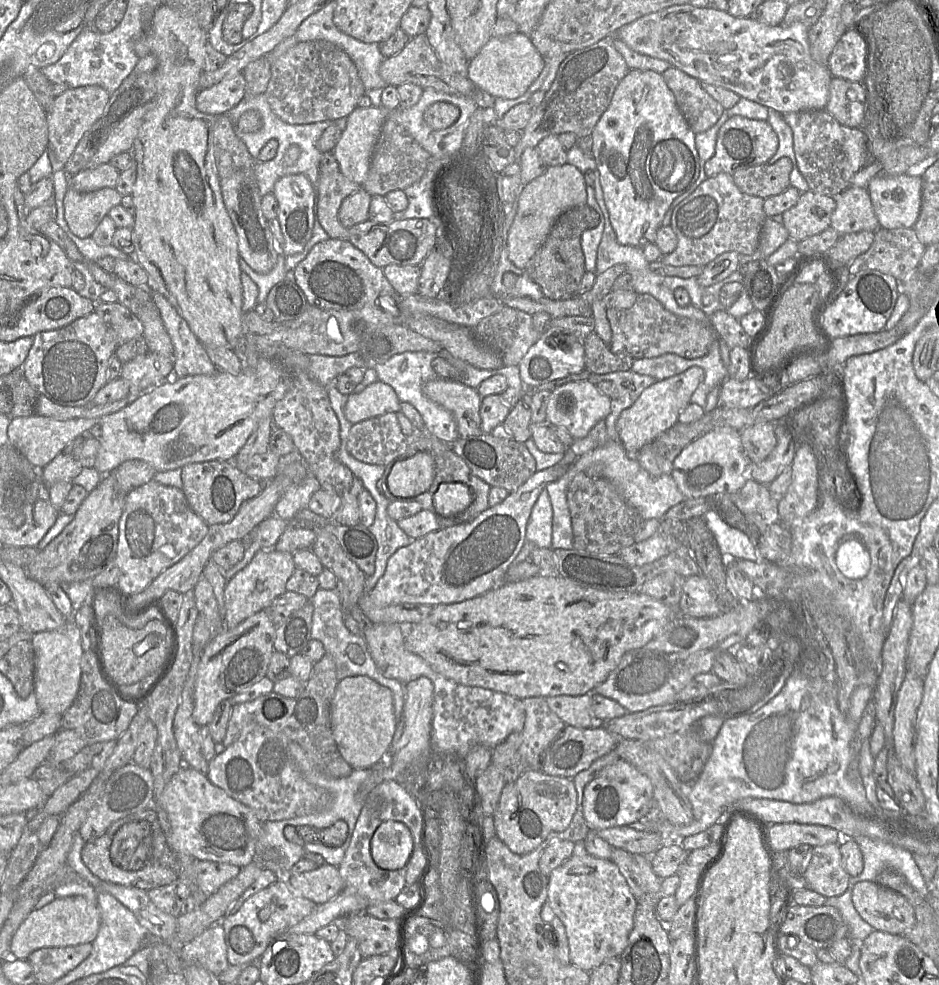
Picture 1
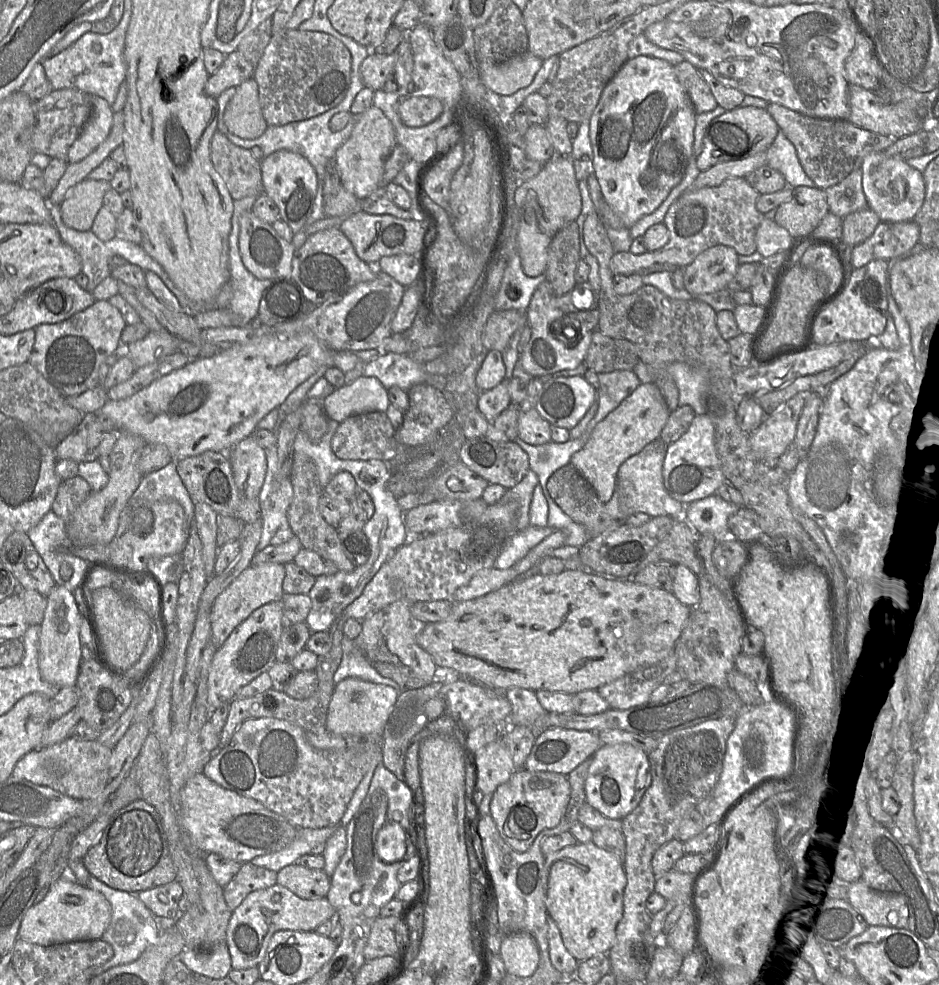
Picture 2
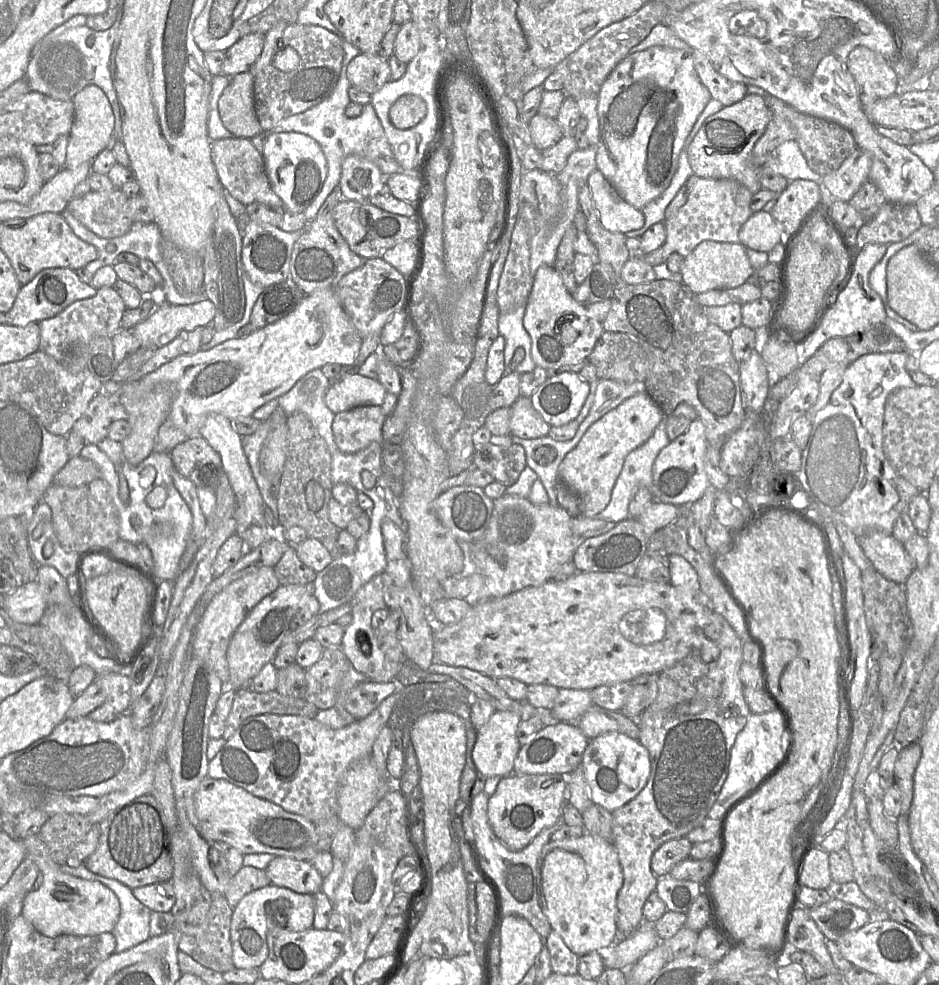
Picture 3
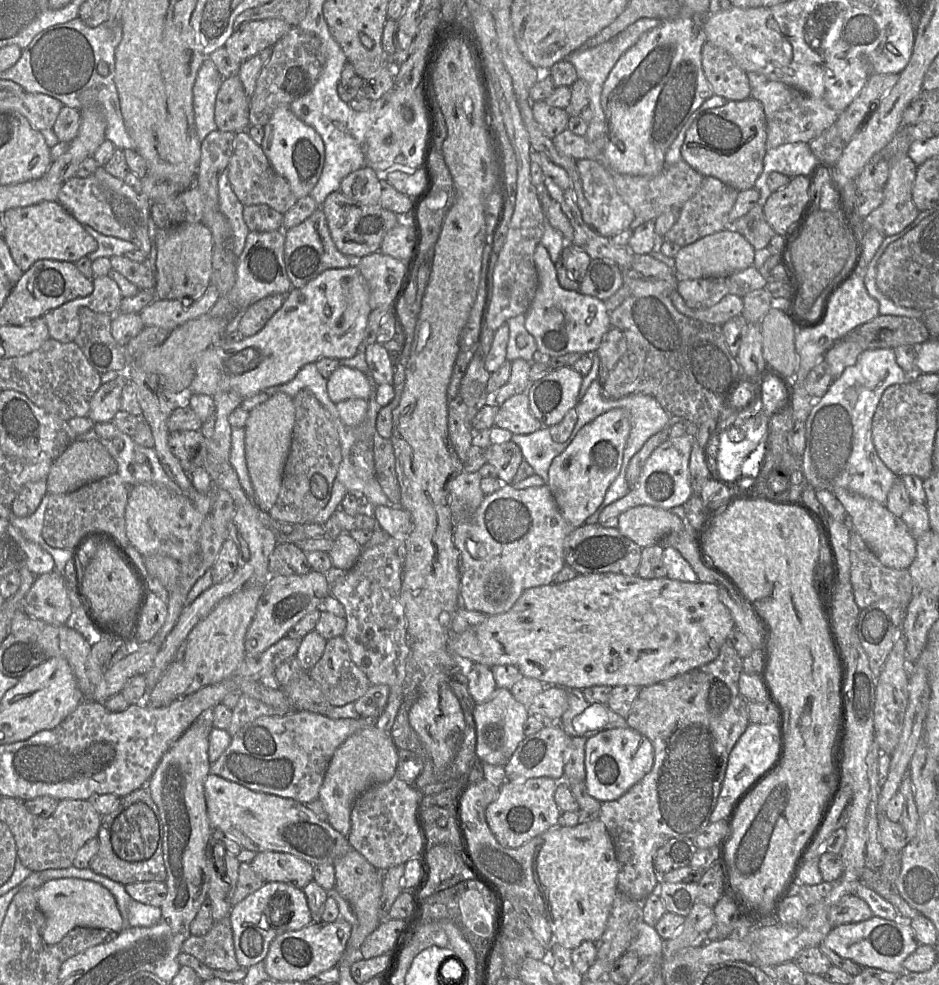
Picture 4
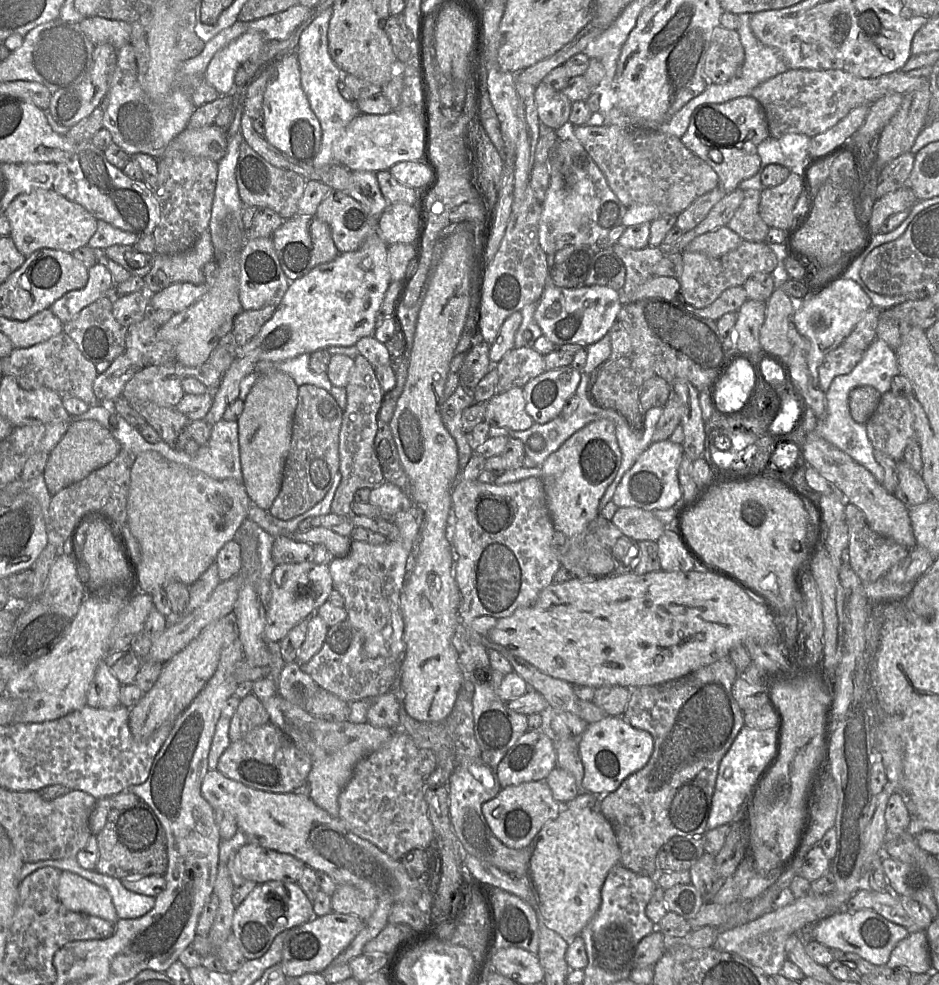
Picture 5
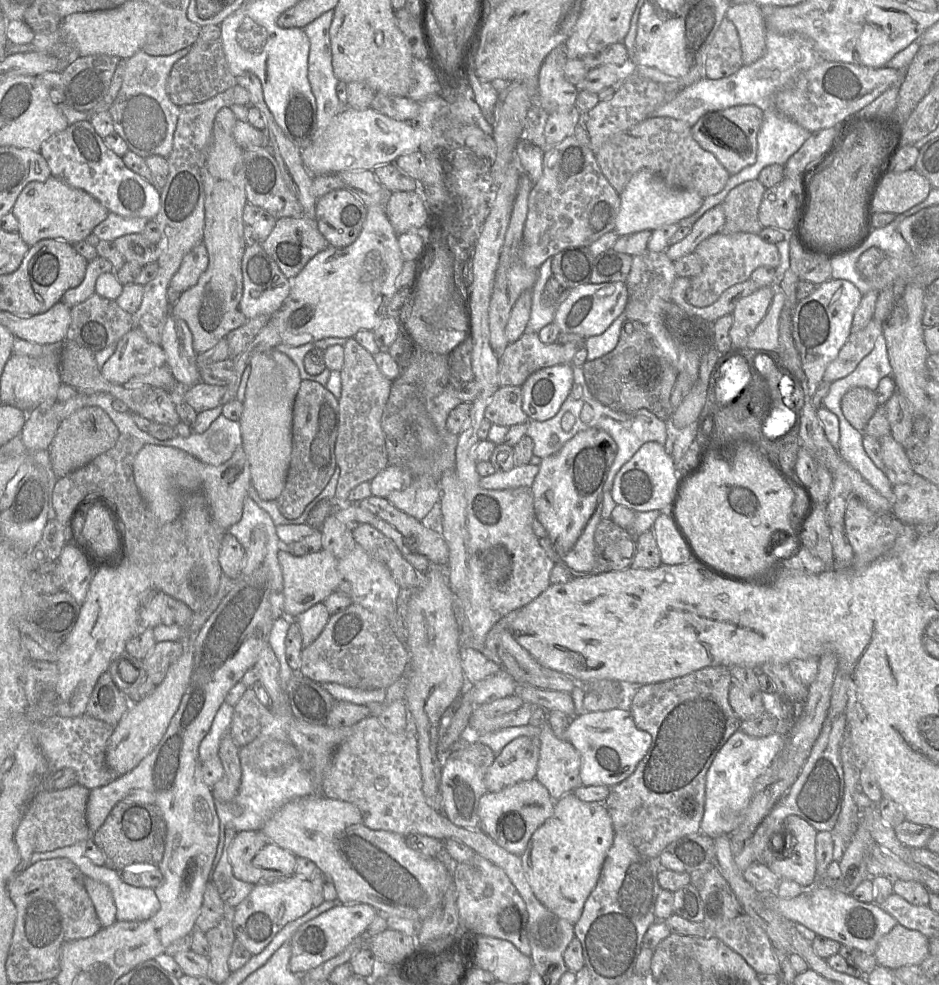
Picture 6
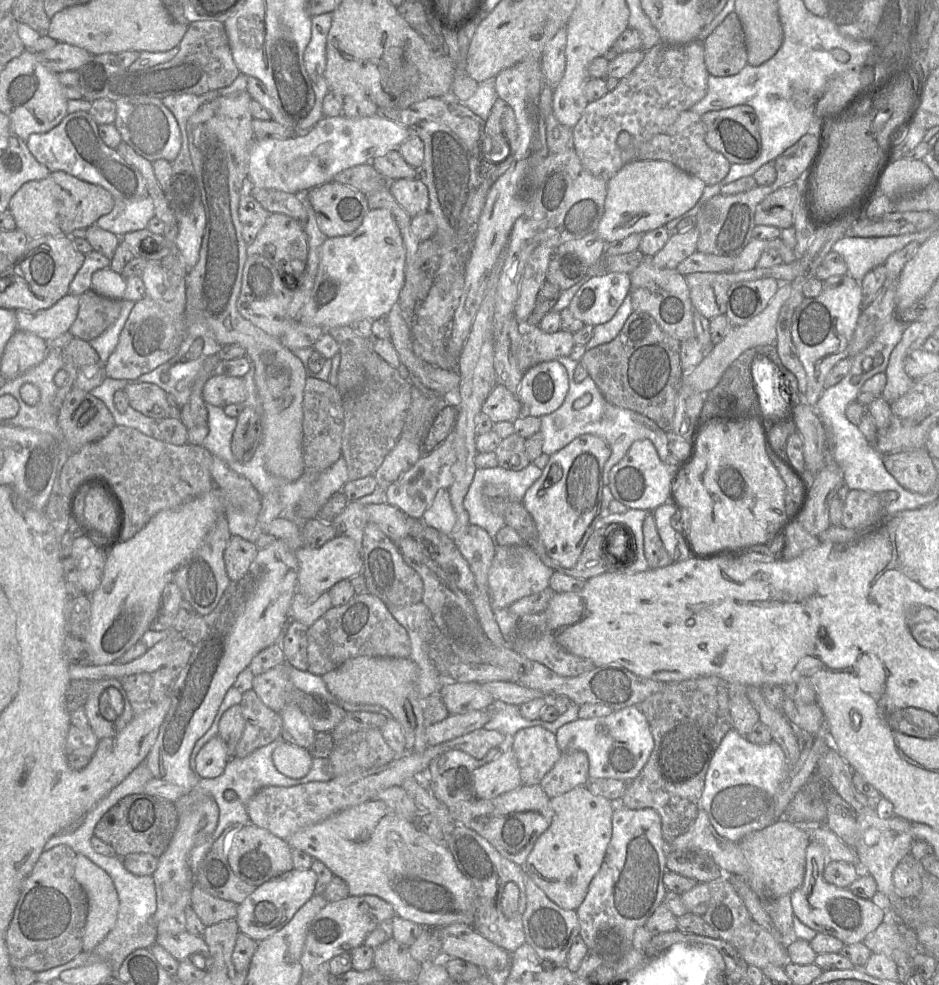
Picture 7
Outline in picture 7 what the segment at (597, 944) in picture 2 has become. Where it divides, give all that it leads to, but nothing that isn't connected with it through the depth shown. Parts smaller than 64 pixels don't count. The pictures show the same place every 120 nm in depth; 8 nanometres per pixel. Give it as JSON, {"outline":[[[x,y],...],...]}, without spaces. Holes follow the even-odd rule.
{"outline":[[[584,785],[577,786],[566,793],[551,798],[551,807],[554,813],[552,823],[537,838],[523,865],[524,870],[550,900],[563,909],[577,910],[604,860],[612,836],[612,816],[615,803],[603,796],[591,793]]]}

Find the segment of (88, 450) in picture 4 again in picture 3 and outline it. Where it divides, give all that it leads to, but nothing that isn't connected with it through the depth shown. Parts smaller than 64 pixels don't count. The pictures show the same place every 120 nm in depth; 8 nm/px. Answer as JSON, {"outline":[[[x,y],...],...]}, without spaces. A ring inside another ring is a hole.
{"outline":[[[81,455],[69,458],[64,467],[55,474],[53,484],[65,487],[79,487],[101,478],[98,466]]]}

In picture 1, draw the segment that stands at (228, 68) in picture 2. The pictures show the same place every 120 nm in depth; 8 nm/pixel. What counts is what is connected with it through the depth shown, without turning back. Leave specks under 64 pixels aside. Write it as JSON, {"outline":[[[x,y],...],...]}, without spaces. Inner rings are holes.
{"outline":[[[241,72],[209,88],[199,90],[196,107],[200,112],[220,116],[237,106],[245,95],[246,81]]]}

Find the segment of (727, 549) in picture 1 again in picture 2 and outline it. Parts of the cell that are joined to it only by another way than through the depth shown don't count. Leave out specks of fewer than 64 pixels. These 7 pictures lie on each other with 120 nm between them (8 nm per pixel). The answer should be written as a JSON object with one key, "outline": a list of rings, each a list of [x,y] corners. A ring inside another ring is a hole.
{"outline":[[[712,494],[700,500],[691,502],[684,506],[684,513],[682,517],[688,521],[694,530],[698,533],[709,533],[715,536],[716,544],[719,541],[735,538],[731,530],[729,529],[729,518],[738,511],[740,507],[736,504],[723,499],[717,494]]]}

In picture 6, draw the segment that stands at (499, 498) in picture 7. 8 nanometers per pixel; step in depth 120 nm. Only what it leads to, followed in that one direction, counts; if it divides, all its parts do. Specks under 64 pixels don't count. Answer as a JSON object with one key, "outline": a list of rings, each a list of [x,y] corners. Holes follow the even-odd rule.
{"outline":[[[532,464],[515,466],[507,472],[496,471],[490,476],[481,477],[480,485],[490,490],[531,488],[539,470],[540,466]]]}

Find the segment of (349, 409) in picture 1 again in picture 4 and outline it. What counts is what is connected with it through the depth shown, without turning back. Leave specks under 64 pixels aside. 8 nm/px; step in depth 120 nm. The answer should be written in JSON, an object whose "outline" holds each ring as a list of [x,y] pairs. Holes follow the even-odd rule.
{"outline":[[[340,365],[327,382],[328,396],[334,404],[355,398],[368,401],[375,396],[375,387],[367,374],[345,365]]]}

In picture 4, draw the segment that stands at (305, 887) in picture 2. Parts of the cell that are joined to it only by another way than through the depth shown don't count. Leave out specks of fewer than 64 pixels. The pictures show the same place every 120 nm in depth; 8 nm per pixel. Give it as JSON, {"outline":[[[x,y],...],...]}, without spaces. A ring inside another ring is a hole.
{"outline":[[[259,852],[250,867],[264,882],[283,882],[303,889],[314,880],[313,865],[289,853]]]}

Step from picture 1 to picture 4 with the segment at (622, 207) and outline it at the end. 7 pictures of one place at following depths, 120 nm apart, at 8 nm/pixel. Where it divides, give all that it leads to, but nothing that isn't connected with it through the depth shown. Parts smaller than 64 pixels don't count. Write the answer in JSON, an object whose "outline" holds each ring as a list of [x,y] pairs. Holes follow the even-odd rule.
{"outline":[[[677,17],[662,20],[656,27],[644,33],[632,47],[622,54],[610,71],[603,85],[601,93],[601,106],[605,114],[607,127],[606,144],[603,148],[603,154],[608,166],[613,171],[619,174],[641,176],[655,176],[660,173],[665,166],[665,155],[681,128],[690,116],[703,104],[703,102],[714,94],[702,69],[702,48],[707,42],[702,26],[703,18],[698,21],[695,21],[691,17]]]}

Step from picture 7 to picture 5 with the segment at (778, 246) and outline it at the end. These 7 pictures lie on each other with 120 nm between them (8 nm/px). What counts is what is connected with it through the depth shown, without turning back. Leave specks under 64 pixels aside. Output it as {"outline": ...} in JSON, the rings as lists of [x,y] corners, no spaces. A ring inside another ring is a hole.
{"outline":[[[743,240],[740,245],[719,257],[711,257],[701,252],[682,252],[683,271],[678,279],[681,293],[687,304],[703,309],[716,301],[728,288],[743,286],[754,273],[772,273],[777,266],[777,257],[766,242]]]}

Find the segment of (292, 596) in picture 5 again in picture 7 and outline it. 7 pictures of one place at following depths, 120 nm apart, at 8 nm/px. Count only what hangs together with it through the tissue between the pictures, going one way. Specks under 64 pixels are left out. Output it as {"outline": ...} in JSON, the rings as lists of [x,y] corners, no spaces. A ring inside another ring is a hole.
{"outline":[[[337,535],[316,548],[301,547],[295,550],[295,556],[299,566],[297,592],[308,598],[318,597],[341,580],[350,580],[363,568],[362,549],[359,550],[355,542],[345,535]]]}

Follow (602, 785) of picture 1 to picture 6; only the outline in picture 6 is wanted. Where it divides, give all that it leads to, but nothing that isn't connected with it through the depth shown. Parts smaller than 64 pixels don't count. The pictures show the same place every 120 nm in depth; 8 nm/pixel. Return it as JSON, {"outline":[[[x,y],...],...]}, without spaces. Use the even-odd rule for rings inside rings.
{"outline":[[[627,706],[597,712],[582,712],[572,718],[565,732],[565,740],[570,742],[581,755],[581,785],[605,785],[613,787],[628,778],[636,769],[639,762],[647,754],[652,737],[647,731],[639,729]]]}

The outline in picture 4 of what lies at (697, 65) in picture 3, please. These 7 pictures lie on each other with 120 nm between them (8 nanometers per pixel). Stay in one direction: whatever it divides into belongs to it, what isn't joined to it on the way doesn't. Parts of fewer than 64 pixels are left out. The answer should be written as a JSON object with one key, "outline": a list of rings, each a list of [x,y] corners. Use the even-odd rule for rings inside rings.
{"outline":[[[706,42],[702,48],[702,69],[714,94],[728,101],[750,97],[747,73],[737,66],[724,49]]]}

